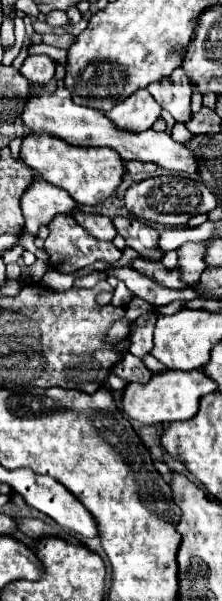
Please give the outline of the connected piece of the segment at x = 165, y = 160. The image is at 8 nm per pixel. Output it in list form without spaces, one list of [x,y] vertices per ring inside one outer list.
[[[31,85],[35,89],[35,97],[31,97],[31,105],[23,111],[23,125],[27,131],[47,131],[69,145],[77,147],[111,147],[119,153],[123,161],[151,161],[167,171],[183,171],[183,173],[197,173],[199,163],[197,155],[187,149],[183,143],[177,143],[171,139],[169,133],[157,133],[153,129],[141,131],[141,133],[129,133],[123,129],[117,129],[101,111],[83,107],[73,103],[71,93],[61,87],[55,93],[47,93],[41,85]]]

